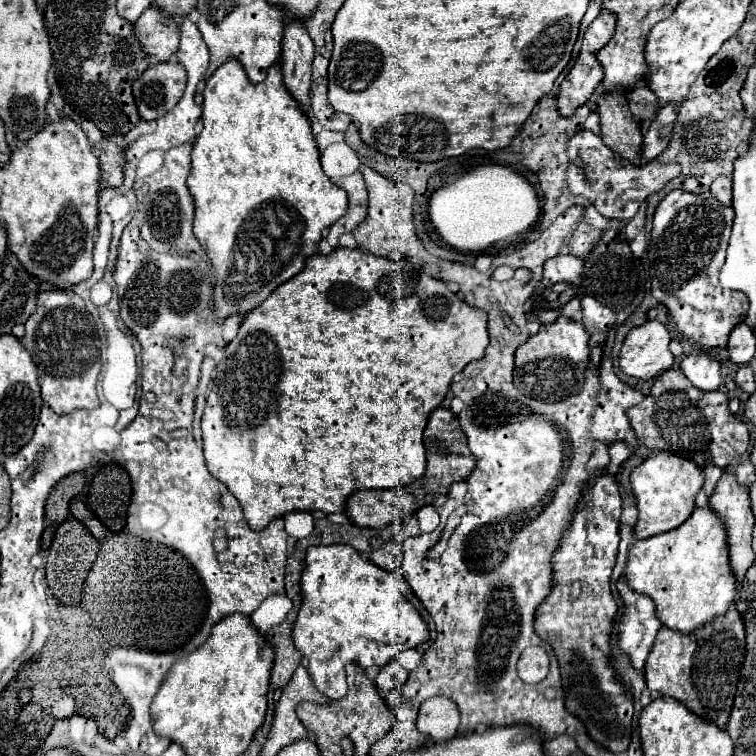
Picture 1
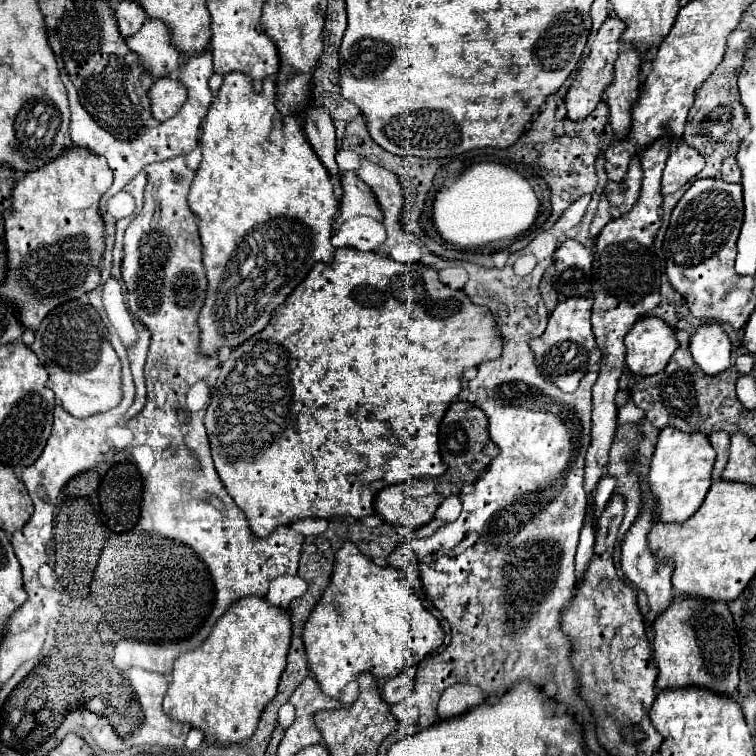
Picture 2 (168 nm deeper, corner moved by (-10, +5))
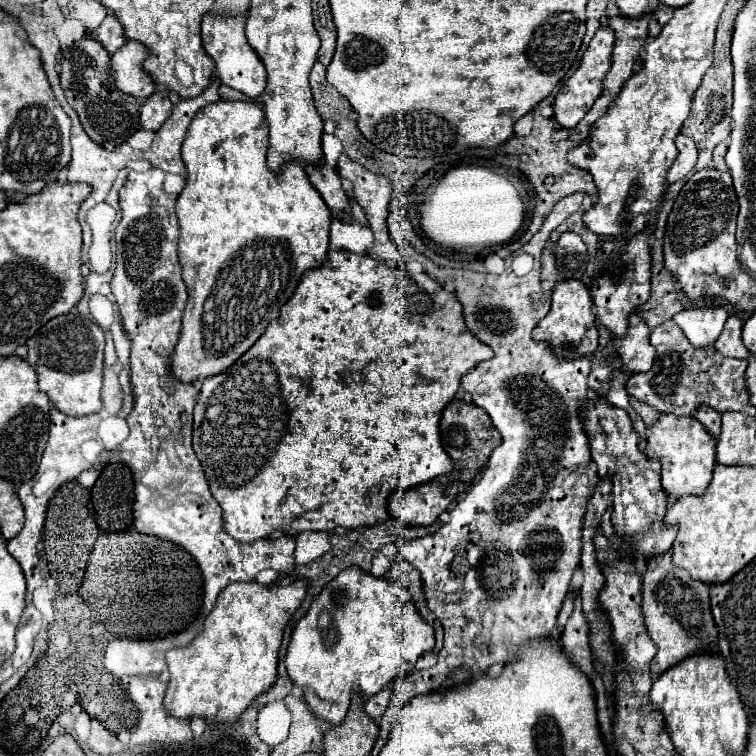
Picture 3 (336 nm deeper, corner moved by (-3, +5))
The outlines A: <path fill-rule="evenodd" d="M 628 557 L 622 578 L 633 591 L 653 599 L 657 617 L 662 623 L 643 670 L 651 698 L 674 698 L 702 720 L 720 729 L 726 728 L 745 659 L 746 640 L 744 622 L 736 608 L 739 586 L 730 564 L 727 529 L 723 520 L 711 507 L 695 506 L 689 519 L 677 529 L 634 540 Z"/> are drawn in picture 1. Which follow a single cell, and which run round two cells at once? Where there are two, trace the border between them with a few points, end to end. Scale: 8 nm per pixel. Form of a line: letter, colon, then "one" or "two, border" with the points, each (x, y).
A: two, border (734, 600), (722, 615), (717, 615), (688, 633), (680, 633), (666, 625), (662, 626)

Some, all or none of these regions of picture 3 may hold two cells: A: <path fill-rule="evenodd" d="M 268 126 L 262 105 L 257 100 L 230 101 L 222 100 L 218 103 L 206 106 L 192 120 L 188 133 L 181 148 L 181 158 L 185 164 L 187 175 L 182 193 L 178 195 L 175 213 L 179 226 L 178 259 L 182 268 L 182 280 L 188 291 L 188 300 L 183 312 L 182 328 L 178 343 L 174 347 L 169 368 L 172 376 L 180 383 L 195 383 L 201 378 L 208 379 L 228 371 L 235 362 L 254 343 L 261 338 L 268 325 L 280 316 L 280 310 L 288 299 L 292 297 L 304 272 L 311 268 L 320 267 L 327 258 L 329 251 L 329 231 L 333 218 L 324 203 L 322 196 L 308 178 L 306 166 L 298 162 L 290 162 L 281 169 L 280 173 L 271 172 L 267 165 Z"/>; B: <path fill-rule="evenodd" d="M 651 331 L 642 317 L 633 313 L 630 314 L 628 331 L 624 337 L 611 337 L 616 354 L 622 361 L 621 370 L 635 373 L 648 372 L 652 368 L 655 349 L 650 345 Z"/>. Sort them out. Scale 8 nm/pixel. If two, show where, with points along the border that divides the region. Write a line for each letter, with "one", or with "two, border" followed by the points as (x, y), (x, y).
A: one
B: one

